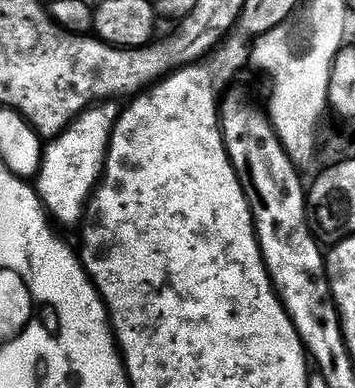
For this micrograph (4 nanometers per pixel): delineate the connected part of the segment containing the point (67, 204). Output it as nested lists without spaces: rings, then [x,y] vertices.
[[[103,104],[84,111],[44,151],[37,190],[47,212],[63,224],[71,226],[84,219],[86,208],[102,177],[117,114],[110,106]]]

